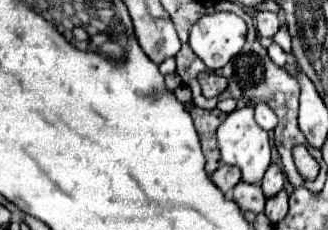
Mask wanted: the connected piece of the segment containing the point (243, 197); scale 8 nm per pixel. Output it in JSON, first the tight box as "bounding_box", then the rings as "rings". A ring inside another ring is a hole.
{"bounding_box":[233,182,265,214],"rings":[[[239,182],[233,188],[233,200],[239,204],[239,208],[243,212],[251,210],[251,212],[259,214],[259,212],[263,212],[263,206],[265,206],[265,194],[263,194],[263,190],[261,190],[259,184]]]}

